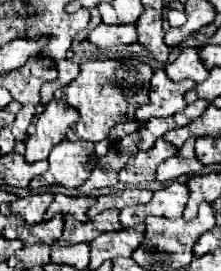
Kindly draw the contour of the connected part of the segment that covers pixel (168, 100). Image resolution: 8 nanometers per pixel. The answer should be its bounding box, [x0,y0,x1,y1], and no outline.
[137,70,195,120]

